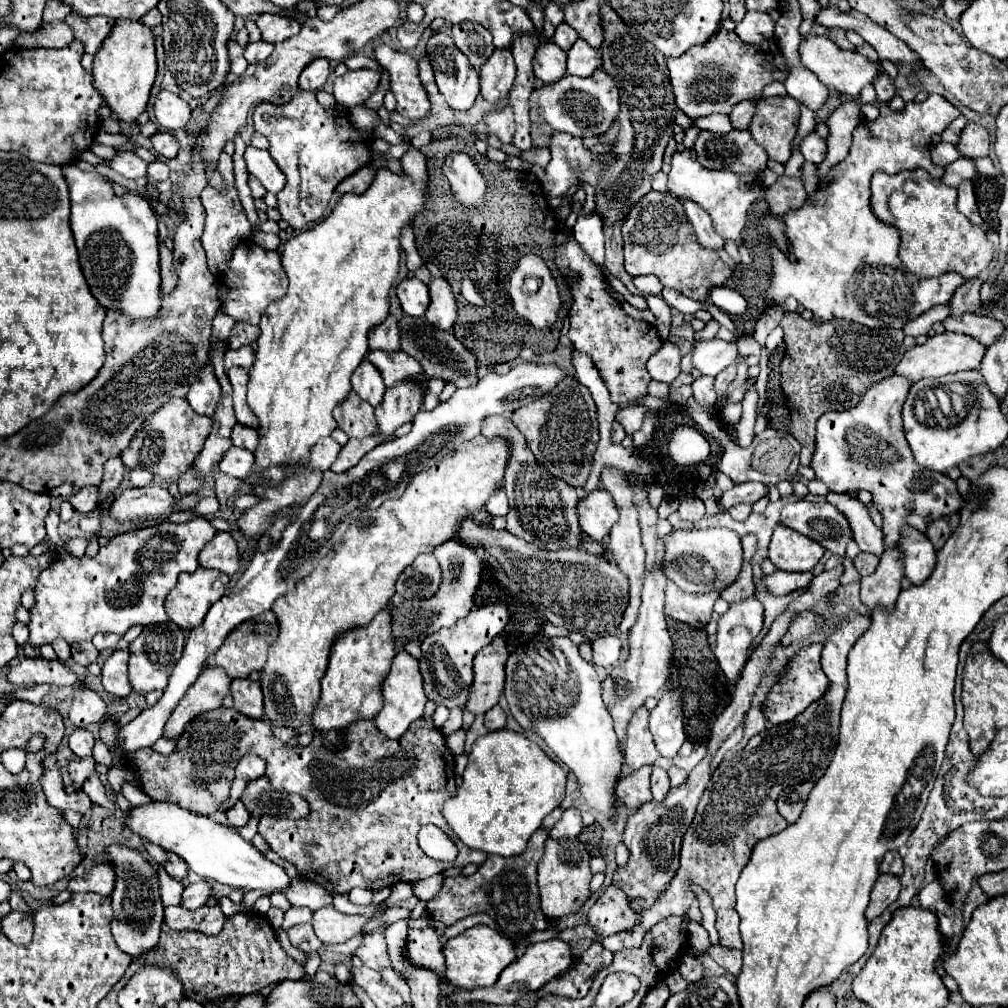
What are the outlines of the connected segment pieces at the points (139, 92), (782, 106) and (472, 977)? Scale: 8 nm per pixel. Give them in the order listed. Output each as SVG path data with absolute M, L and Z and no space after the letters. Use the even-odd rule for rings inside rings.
M119 20L115 24L115 32L107 36L103 48L95 54L93 60L93 88L103 96L105 104L113 112L113 116L121 122L135 124L139 114L145 112L149 90L155 82L157 62L155 62L155 38L147 26L141 22Z
M791 96L759 98L749 124L753 140L765 148L771 160L785 164L791 156L791 140L797 132L799 104Z
M479 924L479 926L469 928L467 932L455 936L455 938L447 940L443 954L445 954L445 964L447 964L445 978L453 986L473 990L479 986L493 986L495 980L499 978L501 970L507 968L517 958L517 946L507 936L495 932L489 926Z

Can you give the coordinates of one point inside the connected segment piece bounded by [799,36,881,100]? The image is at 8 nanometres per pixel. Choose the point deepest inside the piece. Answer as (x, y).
(843, 71)

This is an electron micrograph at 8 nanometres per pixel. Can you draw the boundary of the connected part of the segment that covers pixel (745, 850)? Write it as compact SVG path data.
M853 614L827 638L821 654L821 668L829 678L829 688L821 700L813 702L795 720L759 732L749 740L743 750L739 750L731 758L725 758L717 766L697 806L693 824L683 836L679 870L675 872L667 888L651 904L651 908L643 908L639 912L639 924L603 940L603 946L607 950L617 952L623 948L635 948L643 942L643 936L649 932L649 928L655 926L659 920L673 914L687 914L691 906L691 896L695 898L695 894L689 890L689 884L697 884L711 896L713 908L717 912L717 932L721 944L735 950L743 948L739 936L739 916L735 910L735 884L741 870L749 862L753 846L761 838L767 838L787 828L787 822L777 814L775 808L779 786L819 780L827 770L831 756L837 748L839 714L847 688L847 654L853 644L863 636L863 632L867 632L869 624L871 620L867 616Z

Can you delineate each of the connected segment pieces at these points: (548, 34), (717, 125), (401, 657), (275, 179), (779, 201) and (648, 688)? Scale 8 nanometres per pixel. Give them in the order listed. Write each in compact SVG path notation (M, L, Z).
M547 4L545 6L545 26L543 26L543 36L545 40L551 40L553 38L553 32L557 28L557 24L563 22L563 12L557 4Z
M711 114L707 118L697 118L697 120L693 120L693 126L699 130L709 130L713 134L727 134L733 130L729 116L725 116L725 114Z
M399 650L395 654L393 670L389 672L389 680L383 682L383 696L385 696L385 706L375 716L375 726L387 738L399 738L411 726L411 722L415 722L423 716L423 708L427 702L427 696L423 694L423 680L421 680L417 658L413 658L405 650Z
M247 146L245 164L247 164L247 172L253 174L267 188L267 192L277 194L283 188L285 176L283 176L283 172L279 172L277 164L273 164L271 154L267 150Z
M787 174L779 176L779 180L765 188L765 200L769 202L769 210L775 216L783 216L789 210L797 210L805 204L807 192L799 178L791 178Z
M659 564L657 568L649 570L645 576L645 584L643 584L643 604L639 610L639 618L635 622L635 626L631 628L629 634L629 658L619 664L613 674L609 674L603 680L603 702L609 704L617 704L617 736L619 742L625 740L627 734L627 726L629 726L629 718L633 716L633 712L645 704L645 700L649 696L659 698L665 690L665 682L669 678L669 664L671 664L671 656L673 656L673 644L667 632L667 624L665 624L665 612L663 612L663 592L667 586L667 574L663 564Z

